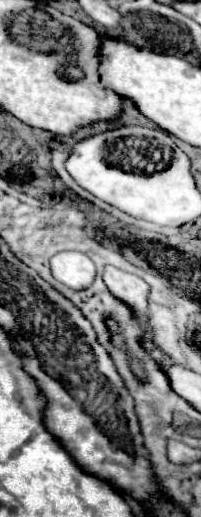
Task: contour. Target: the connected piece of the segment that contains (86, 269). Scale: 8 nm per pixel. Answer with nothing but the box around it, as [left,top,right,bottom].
[50,252,94,290]

